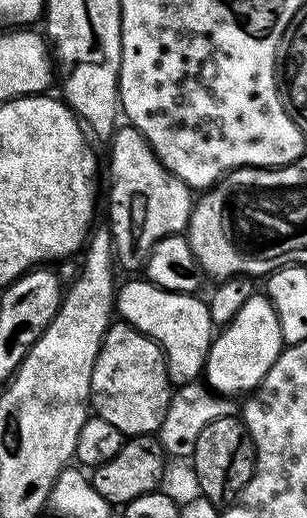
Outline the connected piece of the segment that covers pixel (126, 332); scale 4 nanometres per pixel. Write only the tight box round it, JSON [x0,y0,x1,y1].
[90,319,173,437]

